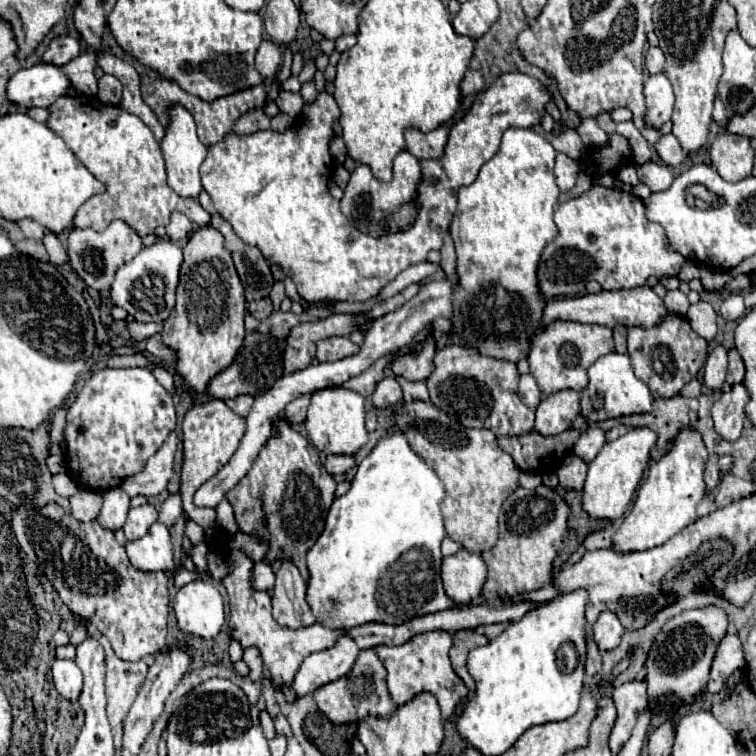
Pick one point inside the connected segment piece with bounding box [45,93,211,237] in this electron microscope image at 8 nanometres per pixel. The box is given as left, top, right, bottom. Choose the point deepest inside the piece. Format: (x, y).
(116, 146)

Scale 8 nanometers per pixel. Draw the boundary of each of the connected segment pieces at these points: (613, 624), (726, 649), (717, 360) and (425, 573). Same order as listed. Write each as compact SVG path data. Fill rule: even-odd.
M603 611L593 625L593 635L595 635L595 643L599 645L599 651L615 649L621 643L623 631L625 629L619 623L619 619L615 617L615 613Z
M727 633L723 641L717 647L717 655L713 659L711 667L711 681L707 685L709 693L717 693L723 689L727 677L735 671L745 667L745 657L743 657L743 647L741 641L735 633Z
M717 345L715 349L711 349L711 353L707 357L703 381L709 389L719 393L723 383L725 383L725 375L727 375L727 349Z
M401 431L381 437L377 447L361 461L349 491L337 497L327 513L325 527L307 553L307 605L313 617L331 629L351 629L365 623L401 625L413 617L451 609L453 601L441 585L441 541L445 537L439 501L445 497L443 481L413 453Z

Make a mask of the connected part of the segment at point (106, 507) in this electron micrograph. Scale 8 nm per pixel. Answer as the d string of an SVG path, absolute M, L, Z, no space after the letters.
M121 487L119 489L109 489L107 493L103 493L103 509L101 509L97 521L103 529L117 531L125 525L127 511L129 511L127 493Z

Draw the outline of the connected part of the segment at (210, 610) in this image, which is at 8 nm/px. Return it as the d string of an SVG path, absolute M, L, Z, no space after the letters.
M195 579L181 587L173 599L173 613L181 633L211 639L225 623L223 597L207 579Z

